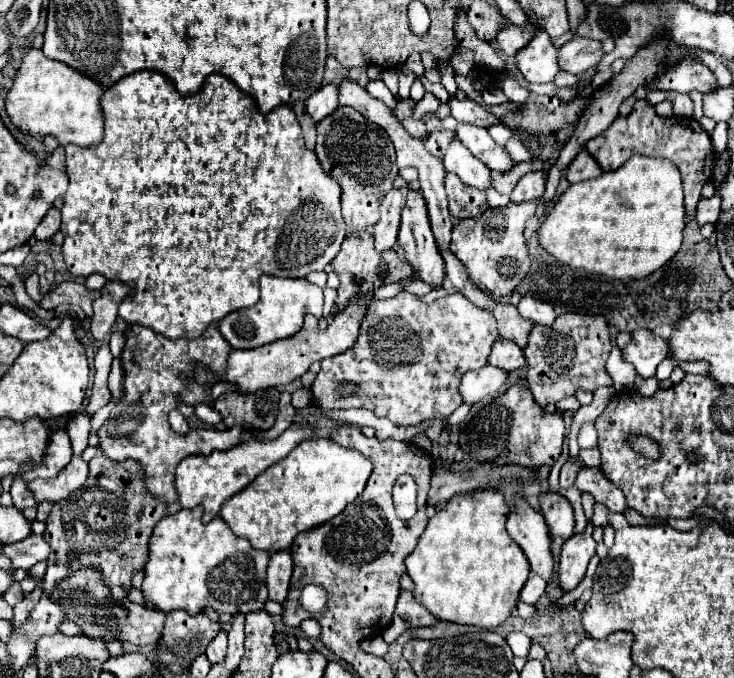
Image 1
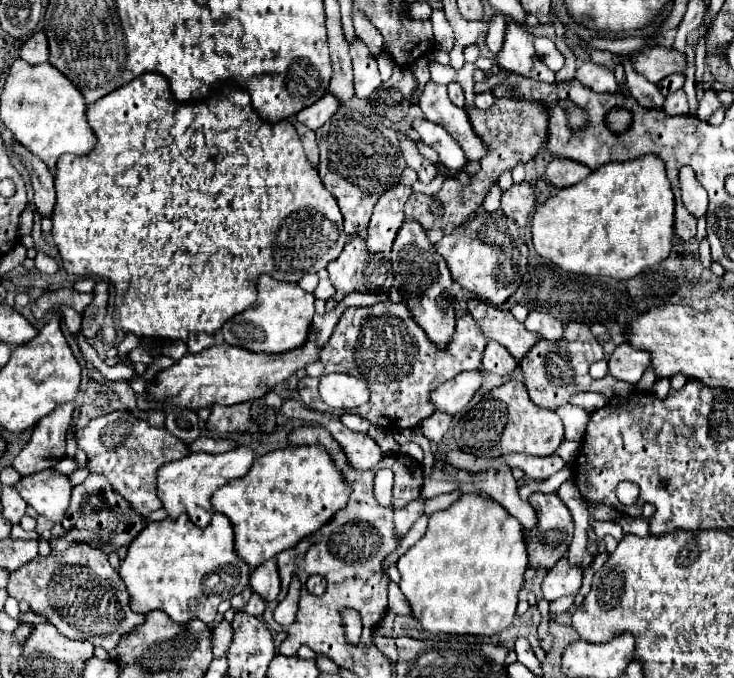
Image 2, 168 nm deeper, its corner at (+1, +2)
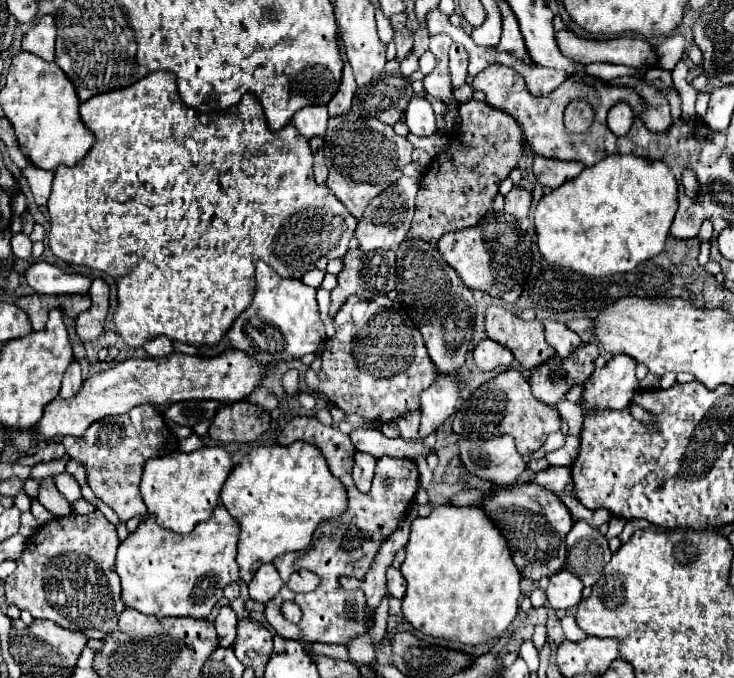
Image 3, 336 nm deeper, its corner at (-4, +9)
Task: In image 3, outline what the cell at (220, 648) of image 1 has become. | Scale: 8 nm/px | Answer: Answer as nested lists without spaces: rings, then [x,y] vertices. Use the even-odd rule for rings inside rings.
[[[221,606],[217,620],[215,620],[215,628],[217,628],[217,636],[219,636],[219,644],[229,648],[235,642],[235,626],[237,626],[237,616],[233,612],[231,606]]]

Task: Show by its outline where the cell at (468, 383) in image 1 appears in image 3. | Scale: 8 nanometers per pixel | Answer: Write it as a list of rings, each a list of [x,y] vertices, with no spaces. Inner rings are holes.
[[[439,376],[423,394],[419,394],[419,412],[421,426],[441,426],[445,420],[455,413],[455,402],[459,398],[459,380],[455,376]]]

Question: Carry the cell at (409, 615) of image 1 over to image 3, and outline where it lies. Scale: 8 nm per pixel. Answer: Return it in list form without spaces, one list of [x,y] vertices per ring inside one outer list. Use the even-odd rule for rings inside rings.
[[[393,566],[387,568],[387,590],[391,596],[395,598],[403,598],[405,596],[405,578],[401,576],[401,572]]]

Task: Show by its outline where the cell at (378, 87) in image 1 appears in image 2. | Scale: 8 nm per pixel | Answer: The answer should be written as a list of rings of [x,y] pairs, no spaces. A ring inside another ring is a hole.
[[[362,41],[350,45],[350,53],[354,63],[354,91],[358,97],[370,97],[382,85],[376,61]]]

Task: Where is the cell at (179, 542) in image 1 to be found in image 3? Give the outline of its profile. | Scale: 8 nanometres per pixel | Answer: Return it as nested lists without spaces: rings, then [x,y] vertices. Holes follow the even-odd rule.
[[[217,506],[217,508],[213,510],[213,514],[211,514],[209,522],[201,522],[201,524],[197,524],[197,526],[193,528],[193,532],[191,532],[191,534],[187,534],[187,536],[179,536],[179,534],[171,532],[171,530],[159,528],[159,526],[157,526],[157,522],[155,522],[155,518],[147,516],[147,518],[137,526],[137,530],[135,530],[135,532],[131,532],[131,534],[129,534],[129,536],[119,544],[119,548],[117,548],[115,572],[117,572],[117,574],[119,574],[119,578],[121,578],[121,598],[123,598],[125,606],[135,608],[135,610],[139,610],[139,612],[143,612],[143,614],[147,614],[147,616],[155,616],[155,618],[167,618],[167,616],[207,618],[207,616],[211,614],[213,606],[217,604],[217,600],[219,600],[219,598],[223,598],[223,588],[225,588],[229,582],[235,582],[235,580],[237,580],[237,576],[239,576],[237,562],[235,562],[235,554],[237,554],[237,536],[239,536],[239,526],[237,526],[237,522],[233,520],[233,516],[227,512],[227,508],[225,508],[225,506]]]

